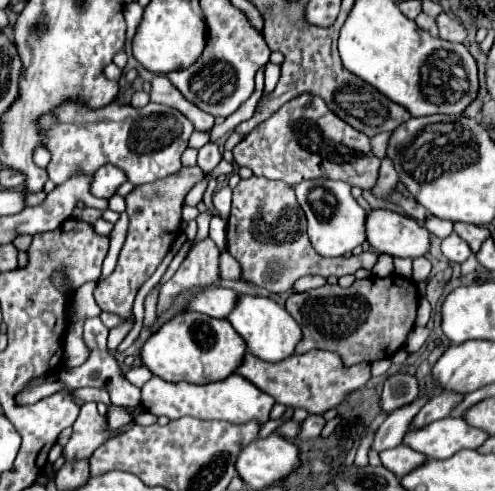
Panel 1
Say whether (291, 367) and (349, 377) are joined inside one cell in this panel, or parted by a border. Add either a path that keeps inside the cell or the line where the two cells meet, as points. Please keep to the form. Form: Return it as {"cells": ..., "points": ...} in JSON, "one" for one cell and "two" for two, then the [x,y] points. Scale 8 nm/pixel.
{"cells":"one","points":[[301,370]]}

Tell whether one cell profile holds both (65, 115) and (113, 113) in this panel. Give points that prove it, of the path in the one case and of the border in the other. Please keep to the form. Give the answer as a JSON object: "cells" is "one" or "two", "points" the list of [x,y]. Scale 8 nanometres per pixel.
{"cells":"one","points":[[89,118]]}

